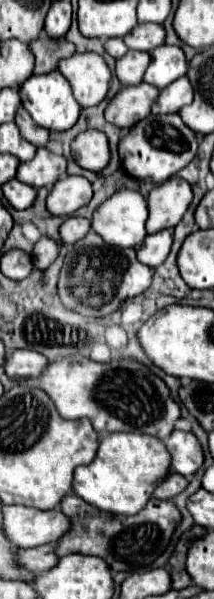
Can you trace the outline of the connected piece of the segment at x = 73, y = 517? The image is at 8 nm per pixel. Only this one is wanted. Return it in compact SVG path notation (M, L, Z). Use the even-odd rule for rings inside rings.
M66 495L60 503L60 509L64 515L70 517L72 529L58 541L58 557L70 555L70 553L82 553L82 555L96 555L102 557L114 571L142 571L146 569L156 557L162 555L162 551L168 547L178 523L182 521L180 511L172 501L160 501L150 499L148 505L136 513L136 515L114 515L104 513L88 505L78 495ZM146 545L146 553L144 553Z

